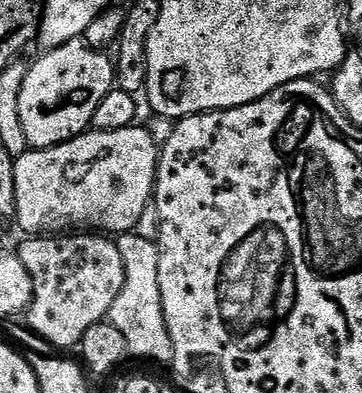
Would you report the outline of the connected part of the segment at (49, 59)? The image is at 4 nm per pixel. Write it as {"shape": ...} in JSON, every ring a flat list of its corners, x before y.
{"shape":[[83,40,67,42,39,56,36,63,29,65,26,80,22,80,22,96,18,96,22,132,26,132,33,150,45,150,85,133,98,104,114,89,113,59]]}

